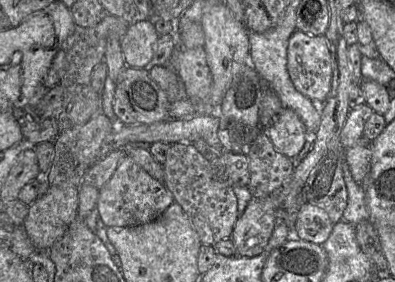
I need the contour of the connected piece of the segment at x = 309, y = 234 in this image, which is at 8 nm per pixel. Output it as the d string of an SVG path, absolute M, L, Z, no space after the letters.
M305 203L300 208L294 225L294 237L322 245L329 238L333 226L325 210Z

